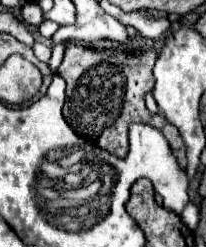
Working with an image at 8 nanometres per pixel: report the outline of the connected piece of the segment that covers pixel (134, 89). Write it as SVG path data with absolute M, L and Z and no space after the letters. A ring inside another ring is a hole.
M66 41L66 51L58 75L66 81L66 103L64 119L66 123L82 135L86 141L118 155L126 157L128 153L128 127L130 123L148 123L156 125L172 147L178 163L186 163L186 149L182 139L176 139L174 125L166 125L162 115L152 115L144 105L144 95L154 87L152 67L158 59L158 53L152 47L128 47L126 51L112 49L88 49Z

